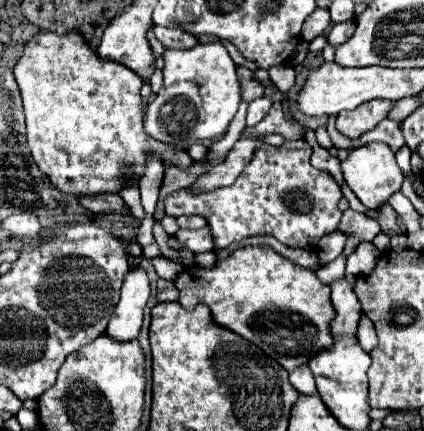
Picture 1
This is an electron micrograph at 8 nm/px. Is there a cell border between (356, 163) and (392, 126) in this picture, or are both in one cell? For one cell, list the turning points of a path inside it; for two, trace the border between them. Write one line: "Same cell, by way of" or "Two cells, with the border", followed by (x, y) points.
Two cells, with the border (355, 146), (361, 147), (363, 144), (368, 144), (371, 142), (382, 142), (388, 145), (388, 147), (392, 149), (392, 151), (395, 154)

